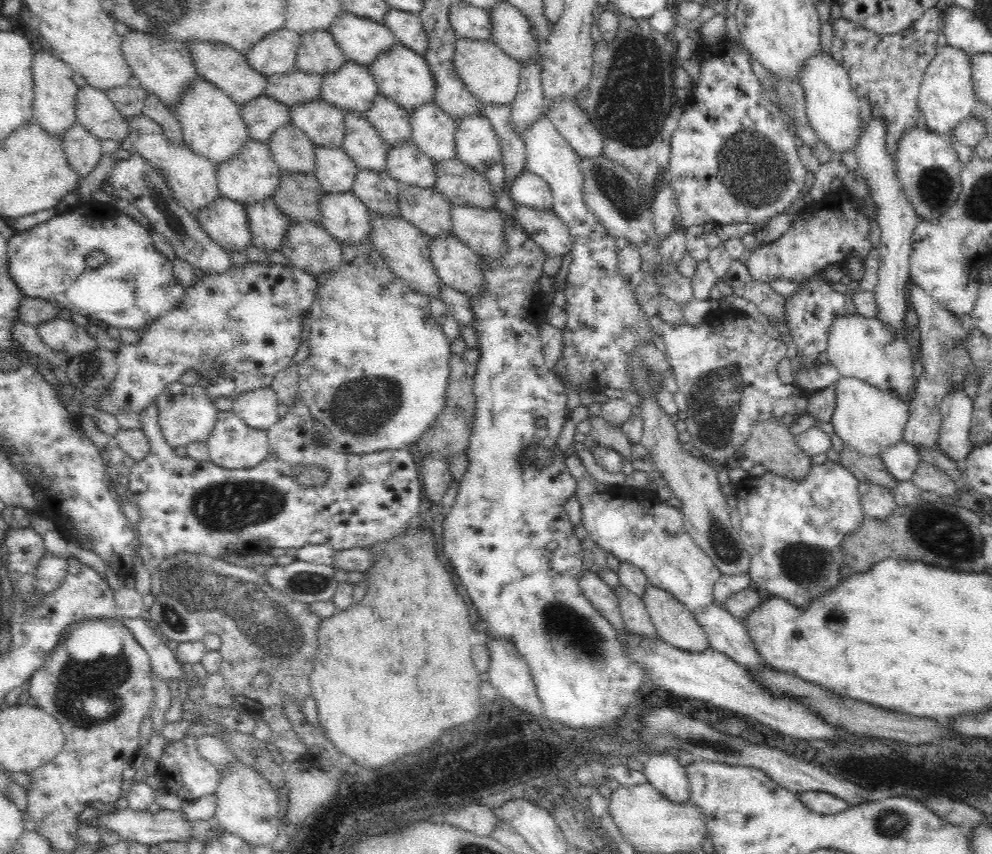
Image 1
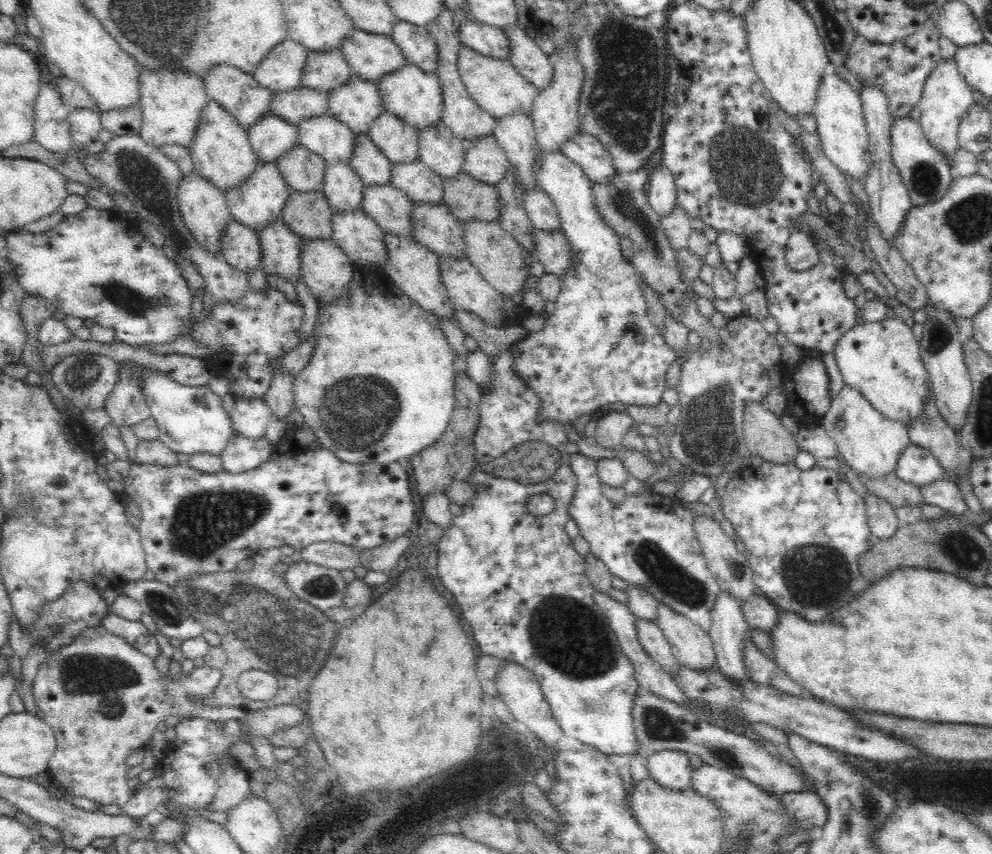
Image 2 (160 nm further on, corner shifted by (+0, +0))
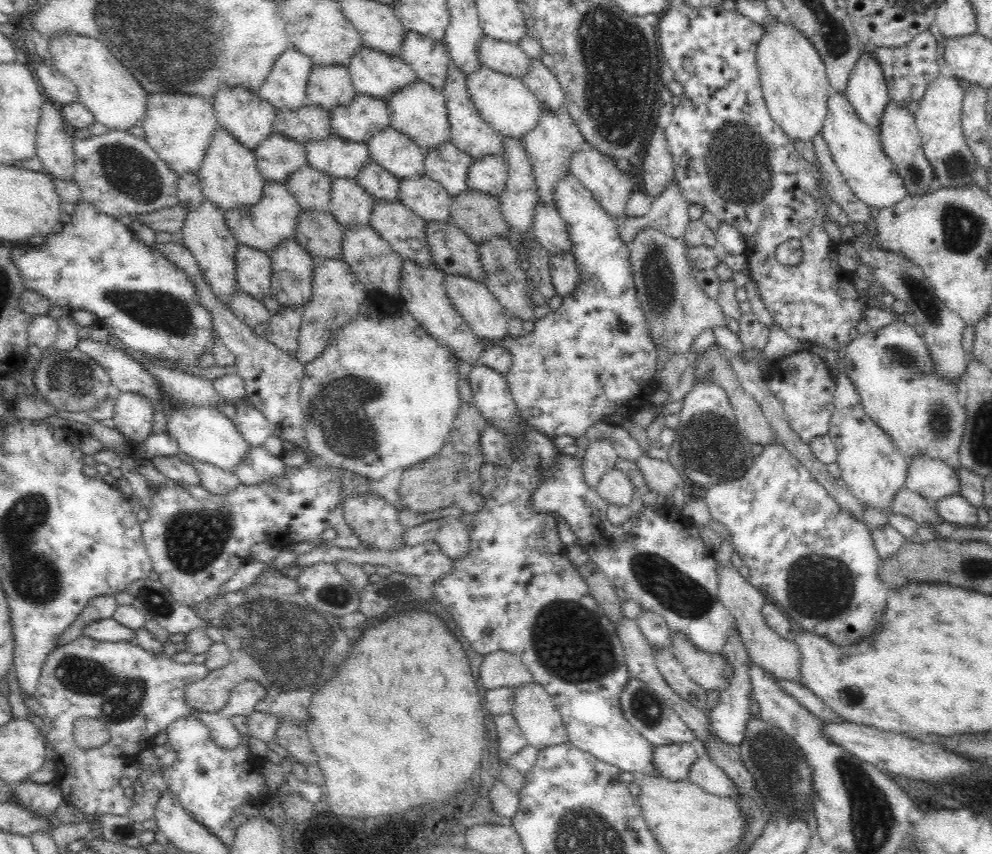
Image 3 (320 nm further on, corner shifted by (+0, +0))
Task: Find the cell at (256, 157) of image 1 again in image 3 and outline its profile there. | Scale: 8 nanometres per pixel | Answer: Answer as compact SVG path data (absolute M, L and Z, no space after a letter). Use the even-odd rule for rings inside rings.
M265 183L259 203L225 212L226 227L236 237L238 245L264 251L268 254L282 241L295 236L300 207L287 186L280 183Z

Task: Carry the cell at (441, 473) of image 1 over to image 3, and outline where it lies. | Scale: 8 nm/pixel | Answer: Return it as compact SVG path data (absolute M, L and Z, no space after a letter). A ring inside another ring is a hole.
M446 517L444 526L435 537L434 542L442 552L445 552L452 560L461 559L470 551L470 533L468 527L464 526L461 520Z

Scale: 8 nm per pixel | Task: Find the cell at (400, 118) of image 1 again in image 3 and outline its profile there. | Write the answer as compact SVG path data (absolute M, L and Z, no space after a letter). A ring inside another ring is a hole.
M395 128L377 132L366 143L371 160L399 181L425 175L424 151Z

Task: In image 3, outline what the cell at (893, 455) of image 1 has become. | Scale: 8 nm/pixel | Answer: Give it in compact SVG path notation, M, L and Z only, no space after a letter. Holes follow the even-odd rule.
M918 455L909 461L905 487L936 502L961 492L960 477L953 463L944 463L926 455Z

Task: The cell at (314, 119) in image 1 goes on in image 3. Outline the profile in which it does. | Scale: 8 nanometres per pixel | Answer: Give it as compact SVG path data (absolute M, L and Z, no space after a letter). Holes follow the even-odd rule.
M331 134L325 141L308 141L304 145L309 166L332 180L357 180L360 170L370 162L367 143L348 142Z

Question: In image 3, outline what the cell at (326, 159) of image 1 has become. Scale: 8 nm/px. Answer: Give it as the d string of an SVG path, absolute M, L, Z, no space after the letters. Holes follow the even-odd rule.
M332 180L329 210L344 230L366 227L371 224L371 214L375 198L362 188L357 180Z

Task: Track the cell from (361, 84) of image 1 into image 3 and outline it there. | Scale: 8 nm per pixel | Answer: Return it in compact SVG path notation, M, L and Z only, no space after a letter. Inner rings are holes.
M357 94L352 104L346 108L336 108L331 112L331 134L353 143L366 143L377 132L390 127L390 113L387 104L382 100Z

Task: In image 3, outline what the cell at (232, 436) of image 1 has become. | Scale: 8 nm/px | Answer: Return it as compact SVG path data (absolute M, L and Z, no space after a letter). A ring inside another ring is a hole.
M264 446L252 447L245 459L235 468L235 475L242 484L255 485L266 481L277 483L285 473L280 456L271 455Z

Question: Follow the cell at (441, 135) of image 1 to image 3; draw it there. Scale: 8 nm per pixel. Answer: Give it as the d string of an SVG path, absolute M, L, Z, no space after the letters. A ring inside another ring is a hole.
M451 141L424 153L425 175L440 183L451 198L468 189L468 170L474 160L469 154L456 148Z

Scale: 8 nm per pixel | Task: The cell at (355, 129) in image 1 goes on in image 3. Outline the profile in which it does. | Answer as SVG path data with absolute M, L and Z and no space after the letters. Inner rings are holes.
M371 158L370 162L360 170L357 182L375 198L375 201L392 203L399 200L400 181L376 165Z

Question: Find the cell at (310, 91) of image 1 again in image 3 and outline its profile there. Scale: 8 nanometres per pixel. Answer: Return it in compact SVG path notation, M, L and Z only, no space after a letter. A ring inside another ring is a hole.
M307 105L296 112L277 112L273 130L288 139L296 140L296 143L302 143L302 145L308 141L325 141L331 135L331 112Z

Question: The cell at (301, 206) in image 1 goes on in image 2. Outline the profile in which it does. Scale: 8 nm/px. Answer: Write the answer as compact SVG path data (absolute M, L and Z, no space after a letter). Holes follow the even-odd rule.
M290 191L282 219L303 240L332 240L332 215L323 192Z

